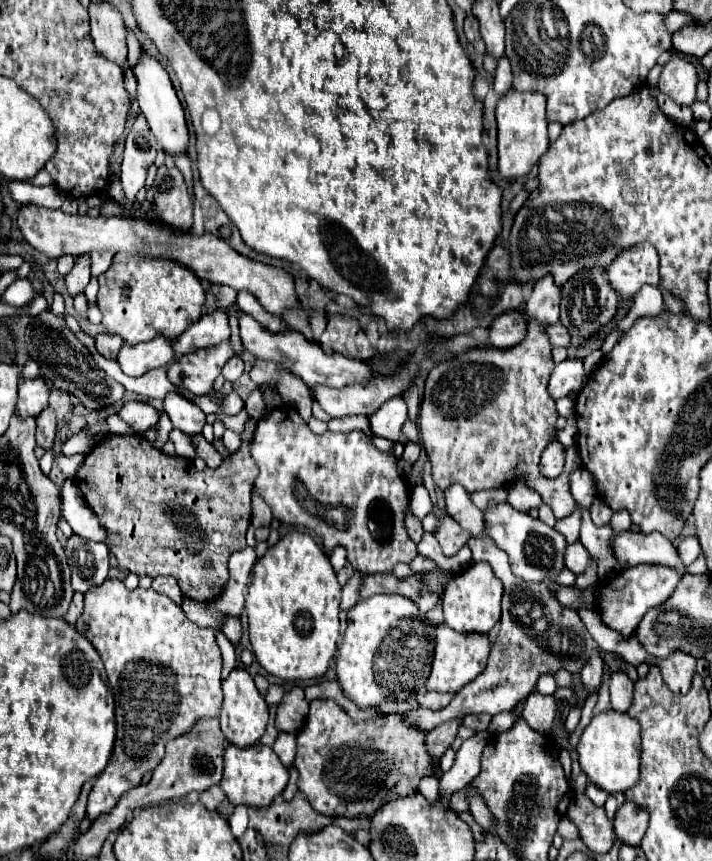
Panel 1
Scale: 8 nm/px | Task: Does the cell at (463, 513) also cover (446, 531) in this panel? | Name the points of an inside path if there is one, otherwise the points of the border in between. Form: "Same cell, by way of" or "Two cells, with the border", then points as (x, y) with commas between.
Two cells, with the border (445, 510), (447, 511), (448, 515), (451, 515), (459, 523), (459, 526), (462, 527), (464, 531), (467, 531), (467, 534), (471, 535), (471, 538)

